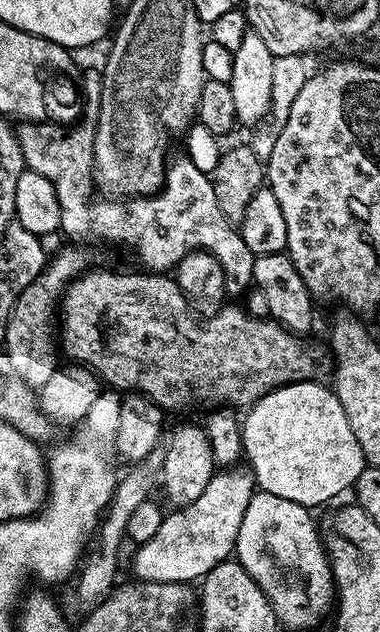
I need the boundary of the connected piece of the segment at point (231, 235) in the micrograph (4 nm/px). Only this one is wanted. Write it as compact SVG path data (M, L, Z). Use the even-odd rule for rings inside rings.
M98 67L89 69L81 81L84 117L75 126L58 126L52 120L19 122L17 126L24 167L37 172L37 176L45 176L57 192L62 233L70 241L72 238L75 242L108 242L111 246L135 250L136 260L147 272L174 271L187 255L199 249L208 250L216 258L211 257L226 279L228 295L239 294L246 286L250 287L257 256L245 248L245 240L238 229L225 220L211 178L186 156L179 156L176 162L174 159L168 165L163 186L155 194L131 196L126 201L95 202L95 140L102 87L102 71Z

